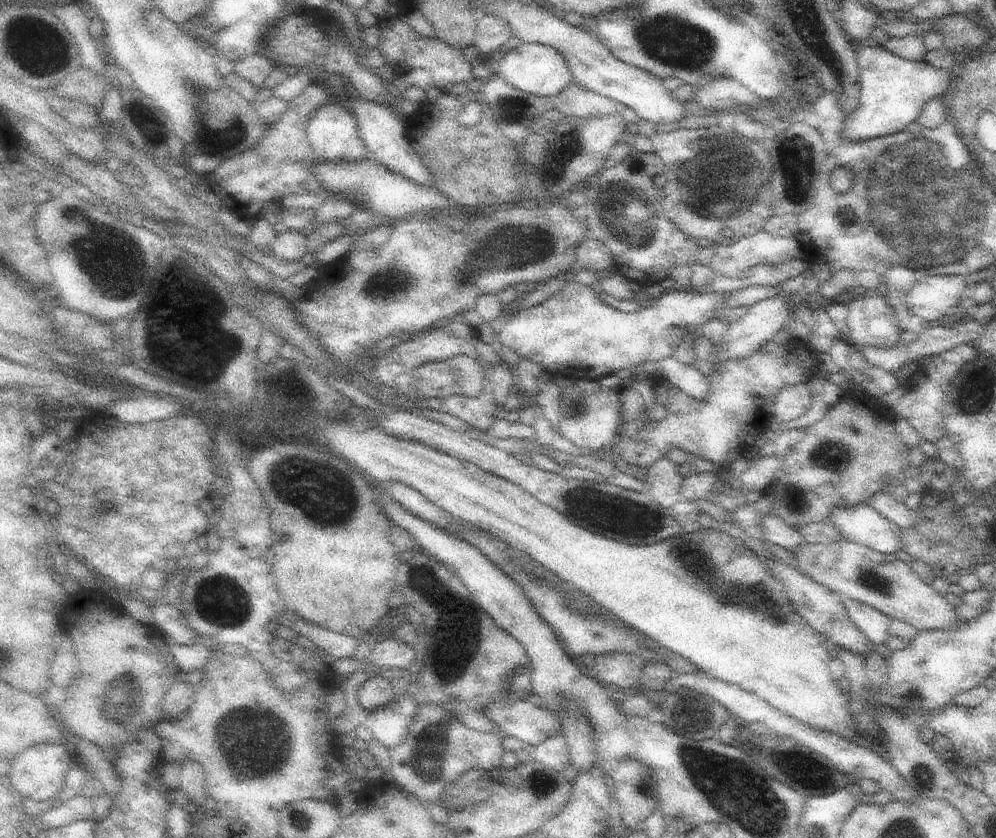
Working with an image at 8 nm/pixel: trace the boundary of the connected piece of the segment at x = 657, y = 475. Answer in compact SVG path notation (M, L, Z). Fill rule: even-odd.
M665 458L658 460L647 472L648 491L652 498L664 508L671 509L676 502L682 500L680 492L686 476L679 471L680 464Z

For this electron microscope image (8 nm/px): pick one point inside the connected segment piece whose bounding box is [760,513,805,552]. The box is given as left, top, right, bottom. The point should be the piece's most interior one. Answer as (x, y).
(775, 530)

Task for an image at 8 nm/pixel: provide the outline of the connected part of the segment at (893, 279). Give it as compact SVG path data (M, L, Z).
M894 264L884 277L887 285L886 300L896 312L900 328L908 333L906 323L908 318L912 318L912 314L906 304L906 298L920 277L916 275L912 266L904 266L904 264Z

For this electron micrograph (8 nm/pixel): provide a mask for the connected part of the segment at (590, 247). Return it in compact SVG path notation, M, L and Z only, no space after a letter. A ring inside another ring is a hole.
M588 237L578 244L576 261L578 266L582 266L582 269L592 270L594 273L610 270L615 266L612 251L606 244L592 237Z

